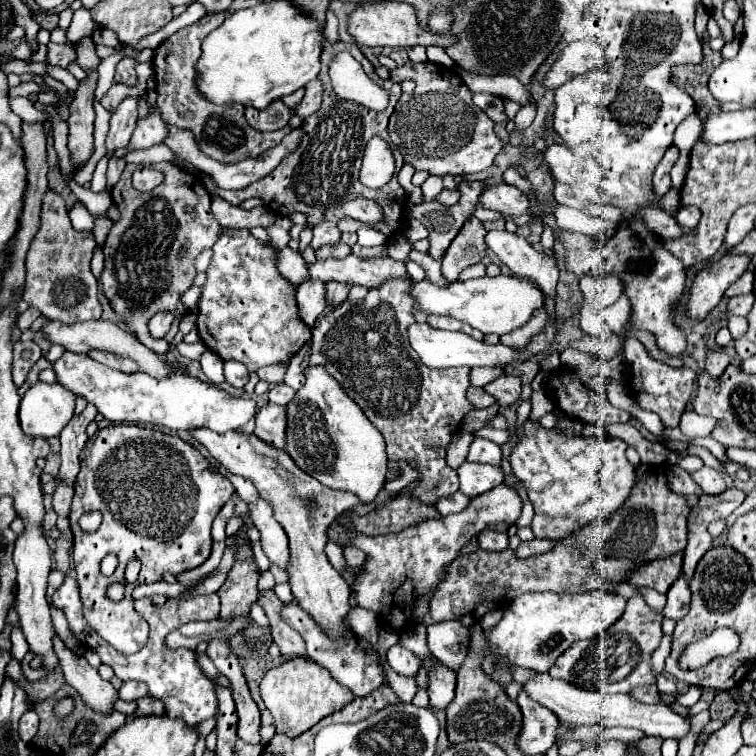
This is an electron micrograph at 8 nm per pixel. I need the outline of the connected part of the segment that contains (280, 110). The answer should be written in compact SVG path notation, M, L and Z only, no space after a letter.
M275 100L275 104L271 104L265 110L245 108L245 118L247 118L249 126L255 130L261 130L261 132L279 130L279 128L287 126L287 122L291 118L291 110L281 100Z

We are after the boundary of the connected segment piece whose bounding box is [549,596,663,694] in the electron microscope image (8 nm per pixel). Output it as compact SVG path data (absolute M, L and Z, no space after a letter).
M633 596L627 600L627 608L619 618L619 624L607 628L607 632L603 632L603 636L597 640L577 640L571 644L571 648L567 648L557 658L549 674L585 690L599 690L617 680L617 692L625 694L635 686L653 684L655 680L651 672L651 654L663 638L661 622L663 616L659 612L651 610L641 596Z

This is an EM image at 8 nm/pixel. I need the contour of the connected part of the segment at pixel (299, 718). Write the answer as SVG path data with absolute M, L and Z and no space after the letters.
M295 658L283 662L277 668L271 668L265 674L265 678L261 680L261 698L267 710L273 714L277 732L295 738L315 726L325 716L345 708L355 696L349 688L343 688L339 682L335 682L323 666L307 658Z

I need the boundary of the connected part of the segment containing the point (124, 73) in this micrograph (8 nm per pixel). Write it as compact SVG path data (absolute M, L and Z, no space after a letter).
M123 58L117 68L115 68L115 82L121 82L121 84L129 84L133 86L137 82L137 74L135 74L135 60L133 58Z

